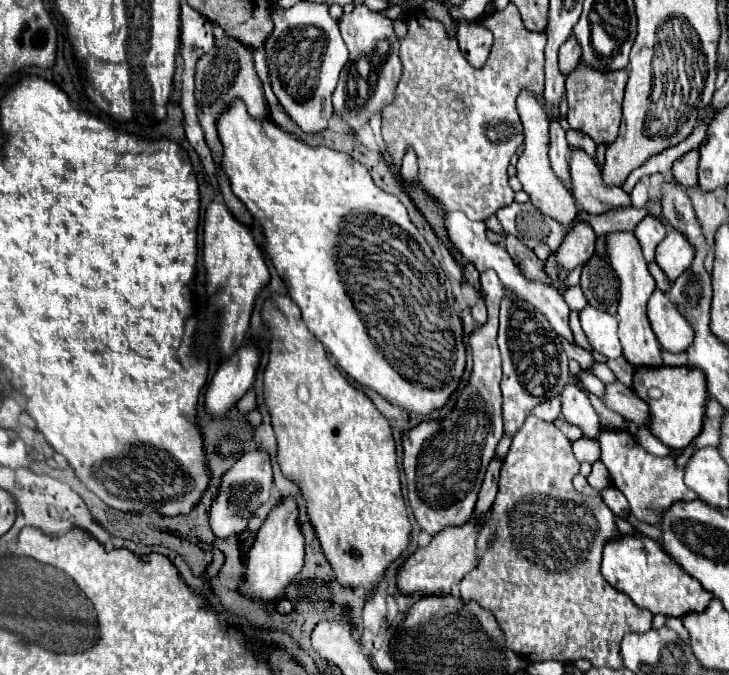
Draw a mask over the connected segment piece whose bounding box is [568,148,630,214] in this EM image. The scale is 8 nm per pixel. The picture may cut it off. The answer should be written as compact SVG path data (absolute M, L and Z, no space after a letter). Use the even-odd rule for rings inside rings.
M570 148L570 180L572 180L572 194L574 200L578 202L580 210L586 210L588 214L604 214L608 210L602 210L602 204L616 204L616 206L628 206L630 204L630 196L620 188L620 186L604 186L600 170L594 162L592 156L588 156L584 150L580 148Z

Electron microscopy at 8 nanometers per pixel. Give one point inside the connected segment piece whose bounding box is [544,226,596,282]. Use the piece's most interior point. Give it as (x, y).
(578, 246)

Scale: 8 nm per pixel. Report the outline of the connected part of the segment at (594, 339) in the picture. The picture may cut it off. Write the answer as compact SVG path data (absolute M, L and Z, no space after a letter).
M586 306L580 312L580 324L582 330L590 342L590 346L608 356L608 358L618 358L622 354L622 346L618 342L618 320L614 316L610 316L608 312L596 310L592 306Z

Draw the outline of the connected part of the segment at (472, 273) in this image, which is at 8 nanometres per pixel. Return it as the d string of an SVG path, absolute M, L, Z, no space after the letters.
M466 264L463 267L463 277L466 281L469 281L470 286L480 292L480 274L472 264Z

